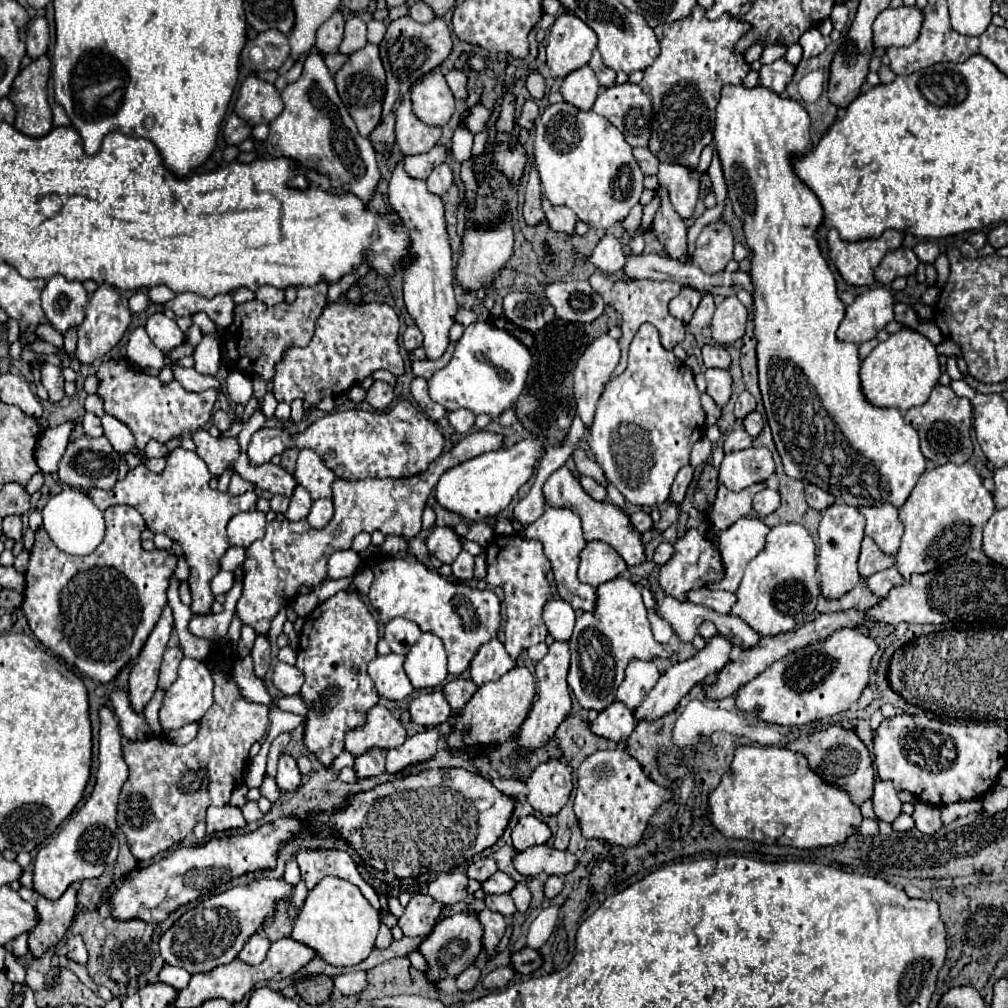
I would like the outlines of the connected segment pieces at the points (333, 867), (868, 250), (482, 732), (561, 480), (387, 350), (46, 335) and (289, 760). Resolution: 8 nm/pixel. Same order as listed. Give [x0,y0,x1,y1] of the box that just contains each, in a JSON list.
[[296,849,380,913],[826,231,902,287],[446,667,536,749],[544,465,644,565],[274,305,404,409],[36,323,74,357],[276,755,300,791]]

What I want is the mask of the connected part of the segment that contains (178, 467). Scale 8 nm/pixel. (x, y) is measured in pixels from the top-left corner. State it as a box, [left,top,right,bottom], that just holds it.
[88,447,258,615]

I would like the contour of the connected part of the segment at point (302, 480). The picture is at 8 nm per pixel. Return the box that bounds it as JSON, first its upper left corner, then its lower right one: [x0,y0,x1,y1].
[294,449,336,499]

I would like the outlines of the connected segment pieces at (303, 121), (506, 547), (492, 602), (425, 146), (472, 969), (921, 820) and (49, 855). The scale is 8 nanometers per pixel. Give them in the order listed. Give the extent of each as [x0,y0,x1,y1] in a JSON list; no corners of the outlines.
[[266,51,380,203],[486,535,552,659],[368,557,502,675],[396,99,442,155],[456,965,480,991],[912,801,942,835],[34,707,128,899]]

